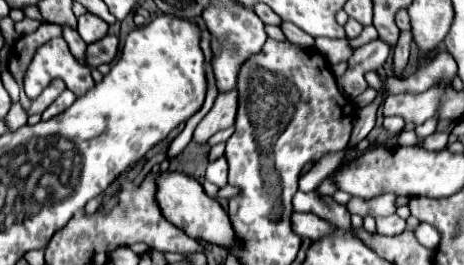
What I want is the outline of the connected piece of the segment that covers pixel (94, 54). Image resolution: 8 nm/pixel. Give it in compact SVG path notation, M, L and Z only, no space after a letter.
M105 36L93 44L87 46L87 64L91 68L99 66L99 64L109 64L115 56L117 56L117 48L119 48L119 38L117 36Z

